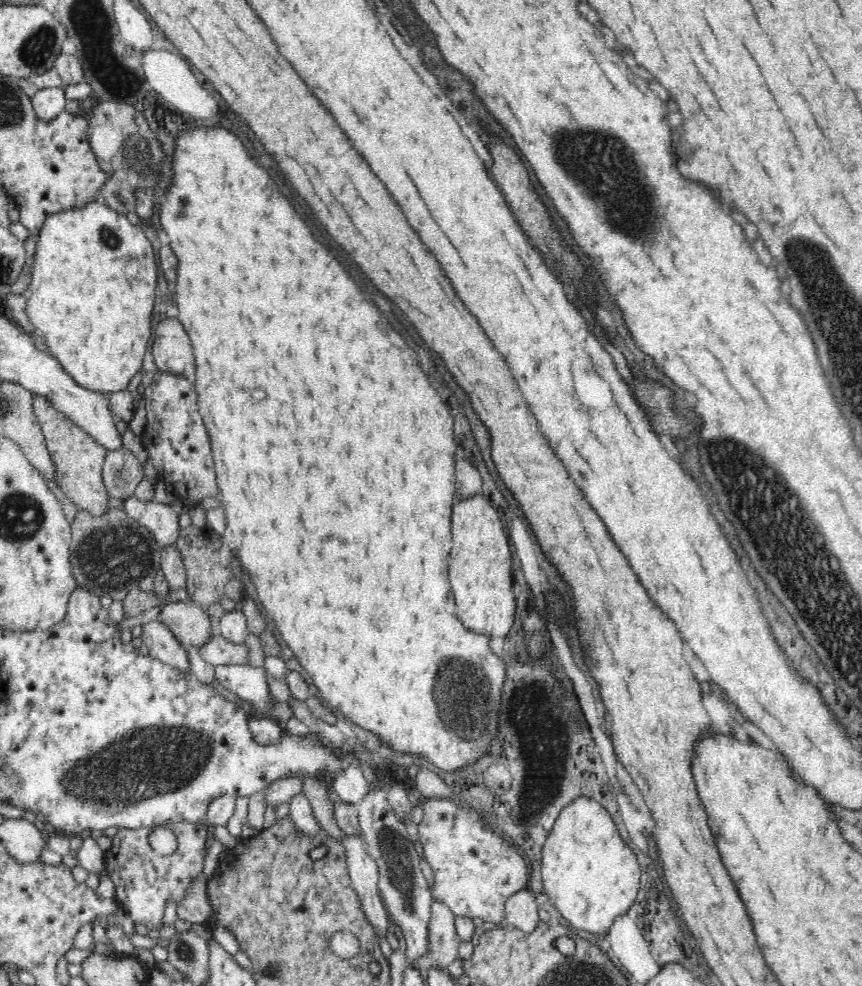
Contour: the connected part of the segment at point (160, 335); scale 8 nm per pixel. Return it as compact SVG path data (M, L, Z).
M176 318L160 321L154 328L152 356L158 371L195 379L195 356L190 336L184 332L182 324Z

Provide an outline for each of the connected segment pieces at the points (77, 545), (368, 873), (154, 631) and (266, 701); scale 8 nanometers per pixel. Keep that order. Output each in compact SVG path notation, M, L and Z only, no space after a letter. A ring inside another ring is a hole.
M112 498L108 500L108 510L104 514L91 515L82 509L76 513L71 526L70 567L76 580L76 586L86 589L92 594L110 596L113 600L122 600L130 590L153 590L157 571L161 569L160 551L162 546L157 543L146 526L139 525L134 519L127 516L123 502L126 498Z
M346 835L340 844L346 852L351 885L357 892L360 907L375 929L374 932L386 938L386 932L389 932L390 916L379 893L378 869L374 861L368 857L366 845L363 846L363 839L360 835Z
M152 620L144 623L141 638L149 650L150 657L174 667L182 676L190 674L187 651L162 621Z
M249 664L218 665L215 666L215 680L221 690L228 696L237 696L241 703L247 701L248 704L254 706L256 710L260 710L262 714L268 714L269 718L275 720L272 716L272 708L274 708L272 702L274 702L275 699L270 693L266 669L264 669L264 667L254 667Z

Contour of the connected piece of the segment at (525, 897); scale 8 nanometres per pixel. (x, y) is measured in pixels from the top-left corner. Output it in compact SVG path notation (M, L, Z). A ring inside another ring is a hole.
M520 890L509 896L504 902L505 922L525 933L531 933L540 924L539 909L532 891Z

